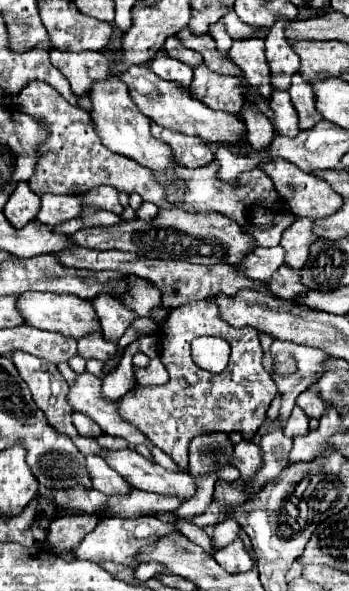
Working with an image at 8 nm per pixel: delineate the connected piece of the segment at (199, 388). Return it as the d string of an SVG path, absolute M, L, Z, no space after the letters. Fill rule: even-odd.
M212 299L172 309L160 329L164 367L170 373L170 381L160 387L136 385L118 401L120 415L138 427L156 447L170 455L182 471L188 471L188 443L204 431L236 431L244 437L244 441L252 441L266 419L272 399L278 393L270 373L262 367L262 345L258 331L252 327L236 329L224 323ZM202 335L222 337L230 343L230 361L222 373L204 371L192 361L190 343Z

